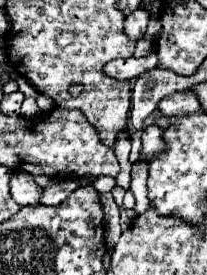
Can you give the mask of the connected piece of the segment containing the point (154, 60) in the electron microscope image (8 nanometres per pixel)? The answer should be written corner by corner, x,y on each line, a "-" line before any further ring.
152,51
146,57
130,57
130,59
110,61
110,65
106,65
106,73
110,73
112,77
130,81
130,79
140,77
144,71
152,71
156,67
158,67
158,55
156,55
156,51

